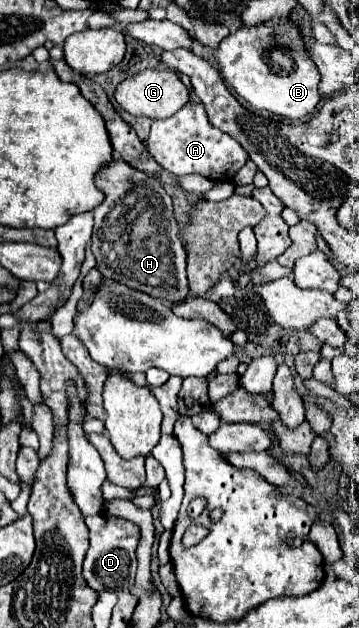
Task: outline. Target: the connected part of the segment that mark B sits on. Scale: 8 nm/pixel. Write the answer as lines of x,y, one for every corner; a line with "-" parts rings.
291,21
287,25
261,23
257,27
237,29
221,41
219,49
203,47
203,53
215,57
227,83
231,83
237,95
255,109
295,121
313,115
321,101
321,75
305,47
301,53
301,31

